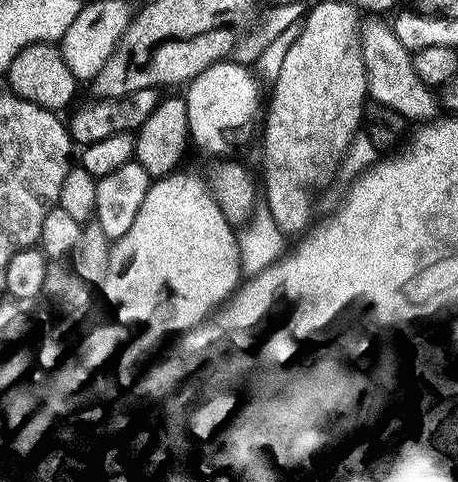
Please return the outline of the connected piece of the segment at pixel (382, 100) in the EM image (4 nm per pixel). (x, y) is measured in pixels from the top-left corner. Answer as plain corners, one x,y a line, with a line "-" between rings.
367,20
361,25
361,52
367,68
370,100
397,111
401,116
406,117
408,122
430,122
438,114
435,112
440,112
441,105
437,100
436,90
423,81
421,75
417,75
412,51
402,45
386,20

